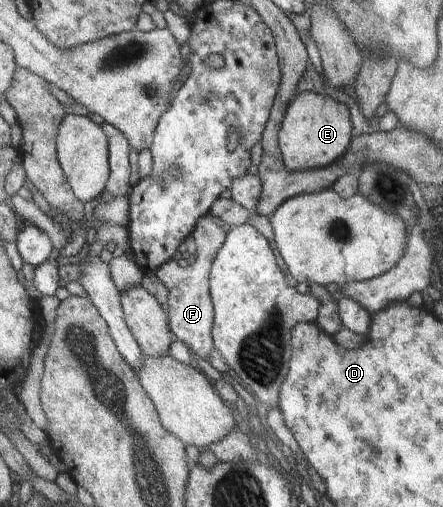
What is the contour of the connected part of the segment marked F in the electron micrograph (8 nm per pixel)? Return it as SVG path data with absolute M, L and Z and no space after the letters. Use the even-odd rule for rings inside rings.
M209 212L199 220L192 233L197 245L197 253L189 266L179 267L177 261L171 260L158 268L156 272L156 276L165 283L170 291L166 310L171 331L189 347L193 357L199 356L206 360L209 359L211 351L216 349L214 333L212 332L215 323L215 304L210 290L210 277L218 251L227 239L227 230L226 226L219 227L215 223L215 217Z

